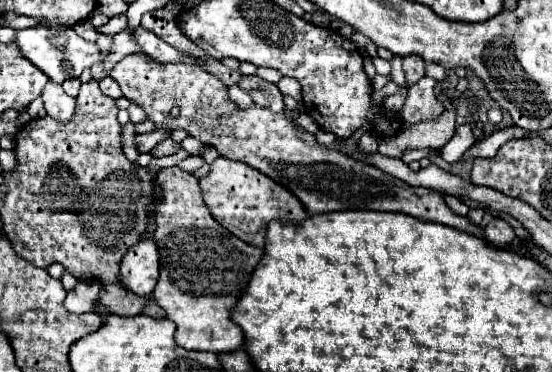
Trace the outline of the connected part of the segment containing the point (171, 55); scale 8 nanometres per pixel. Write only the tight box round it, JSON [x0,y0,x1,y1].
[132,26,206,70]

